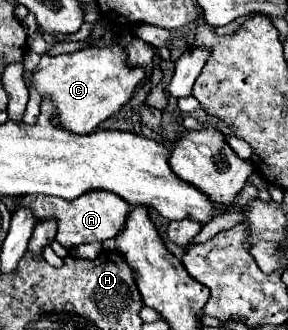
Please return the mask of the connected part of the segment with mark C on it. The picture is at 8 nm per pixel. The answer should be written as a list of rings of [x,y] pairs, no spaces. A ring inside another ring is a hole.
[[[110,45],[110,47],[88,47],[56,57],[42,55],[36,69],[32,73],[24,73],[24,79],[42,97],[54,101],[58,109],[56,117],[62,129],[76,135],[88,135],[102,121],[112,117],[132,97],[134,89],[144,79],[144,71],[128,69],[122,47]]]

